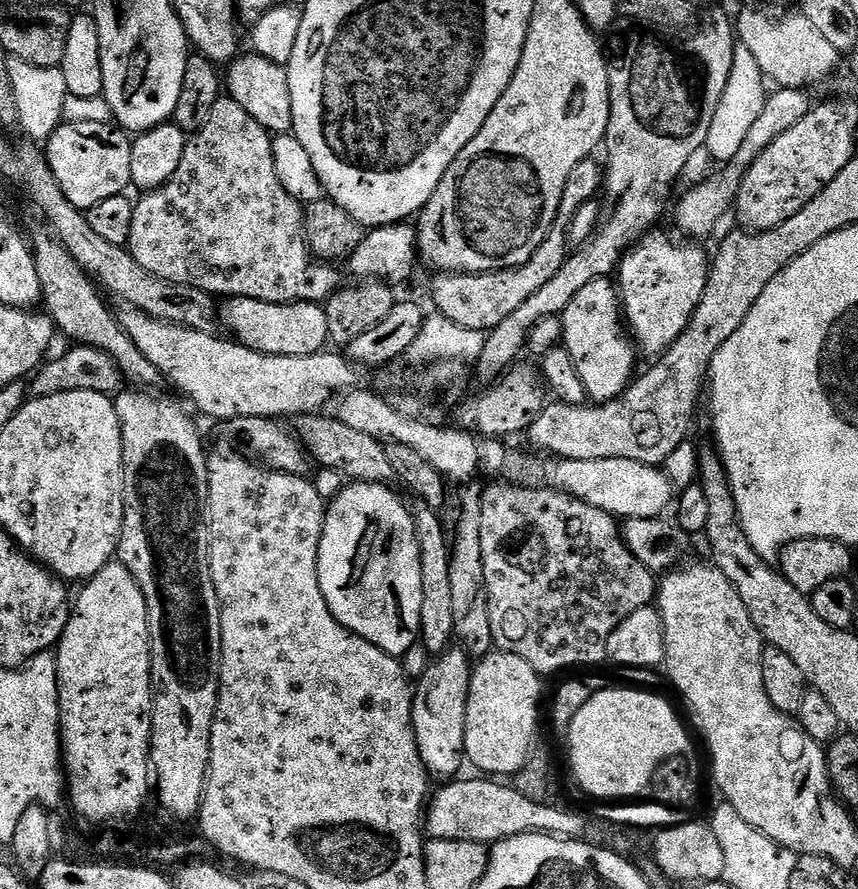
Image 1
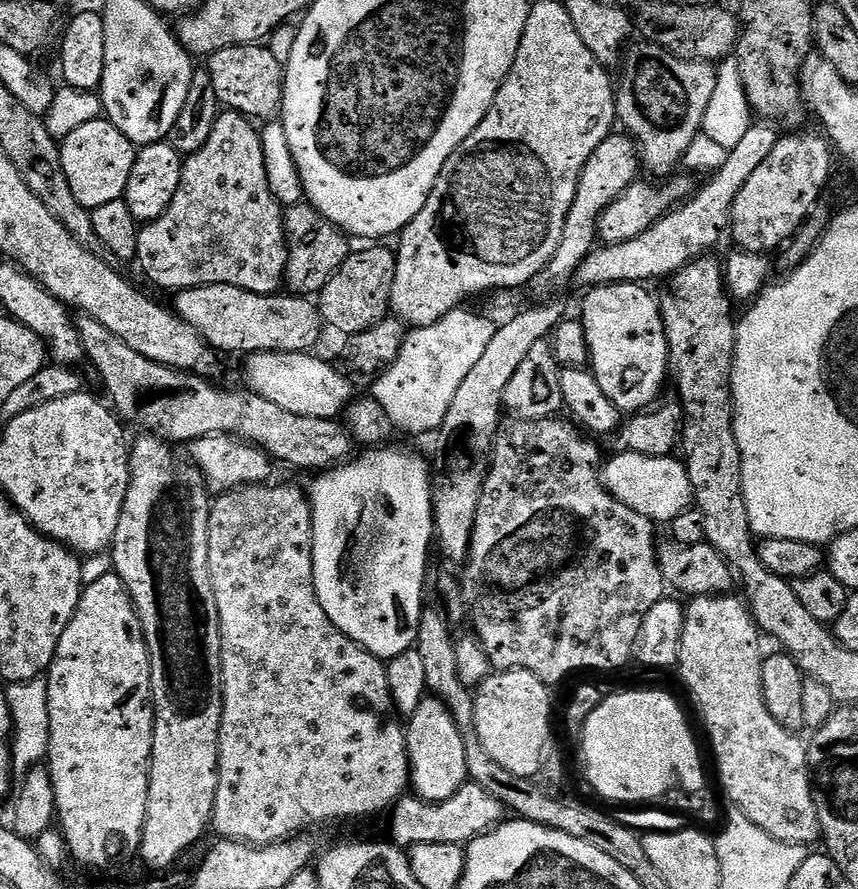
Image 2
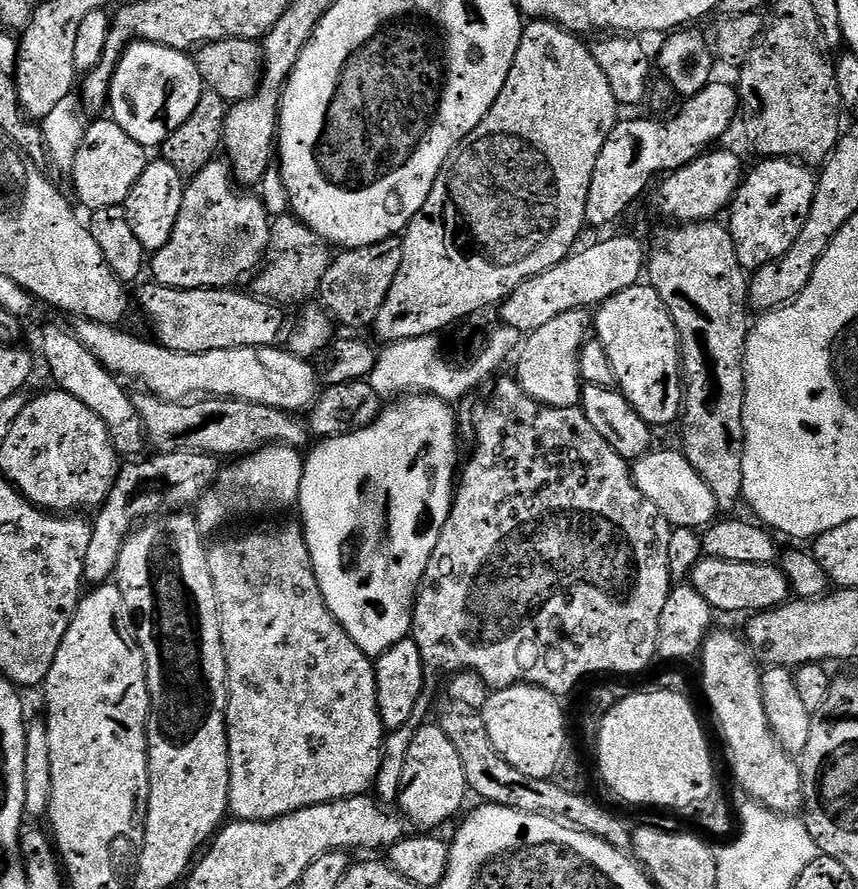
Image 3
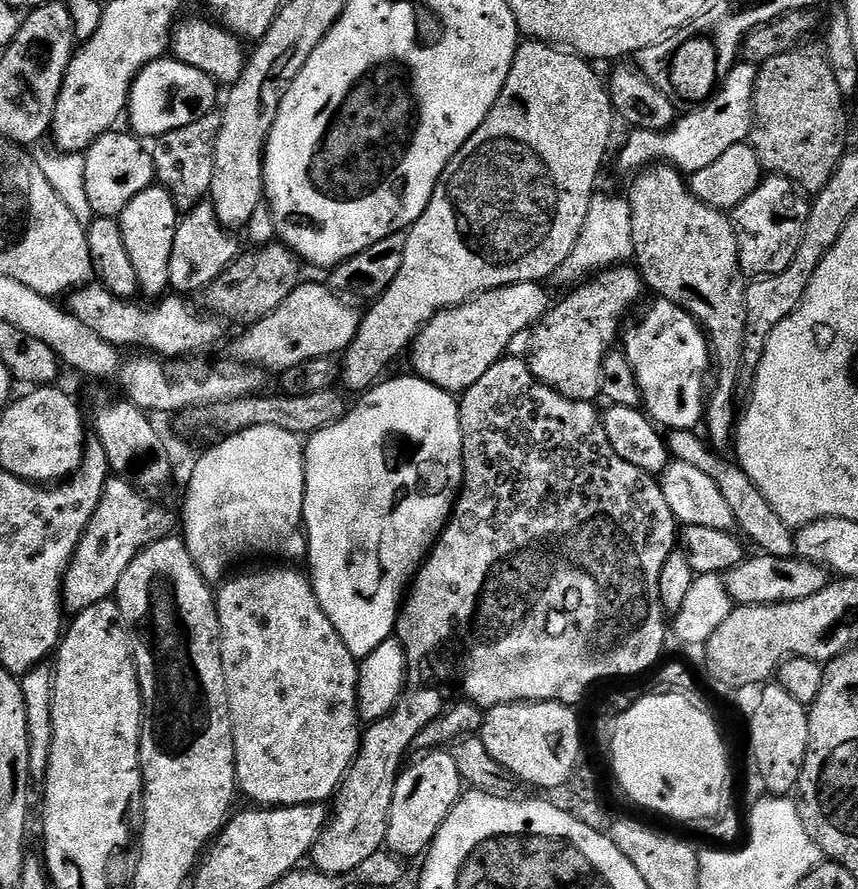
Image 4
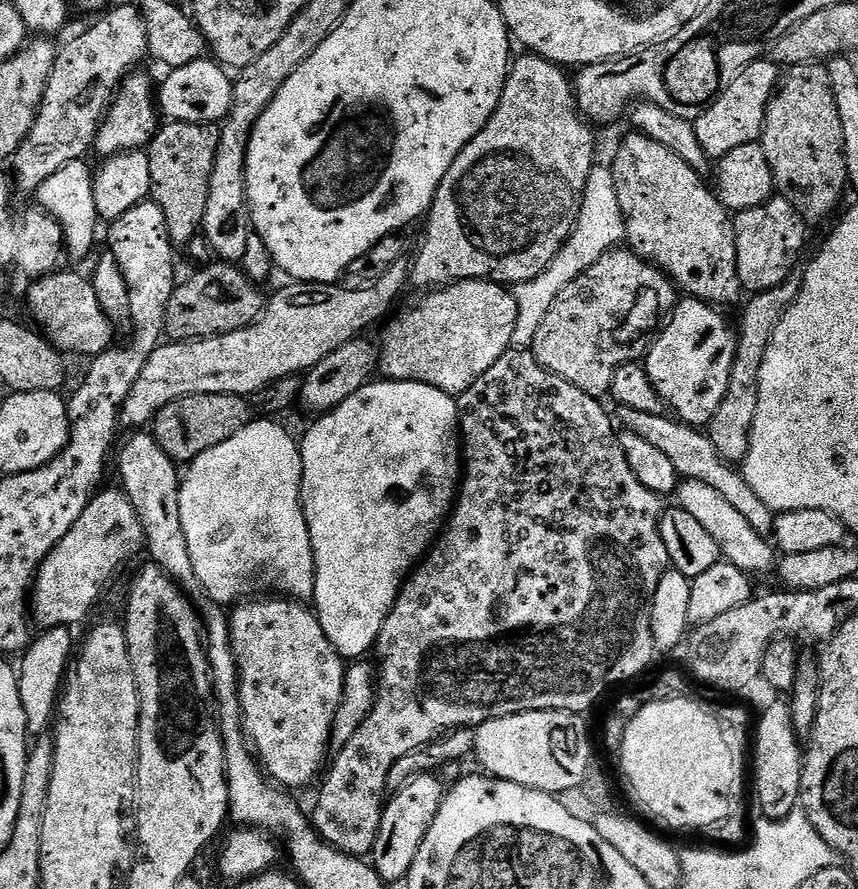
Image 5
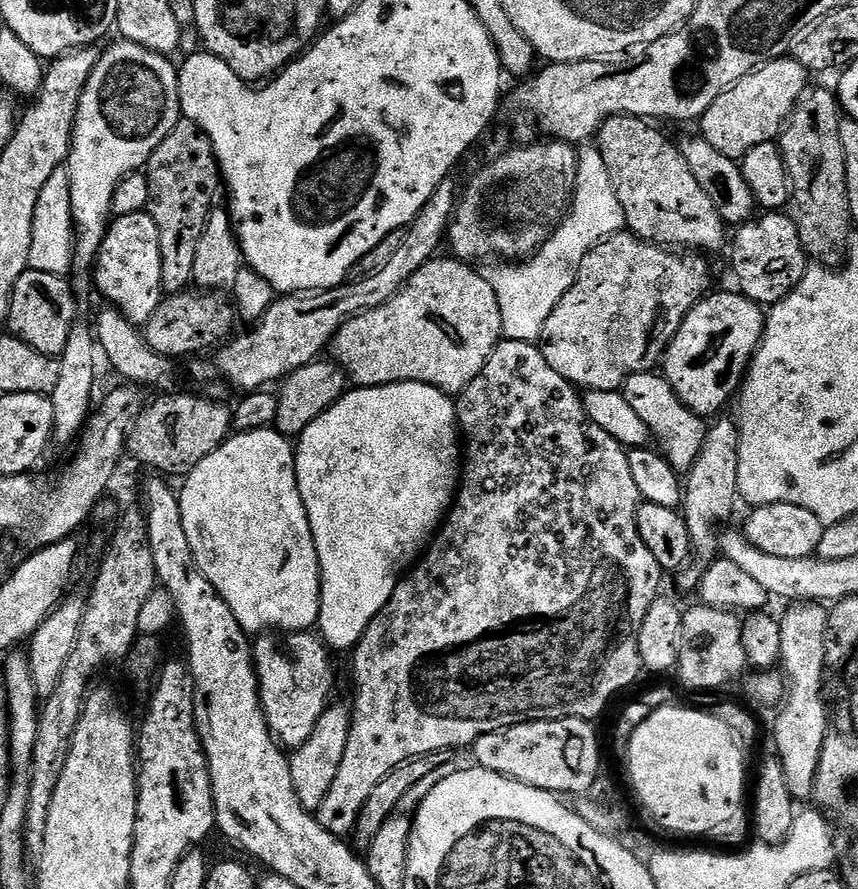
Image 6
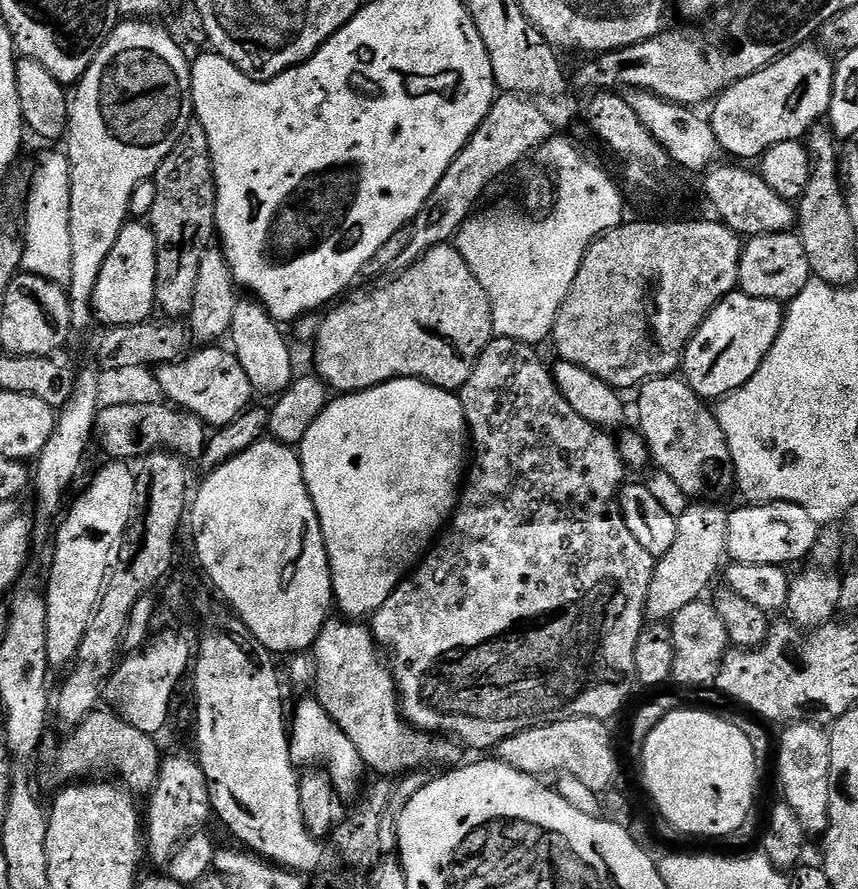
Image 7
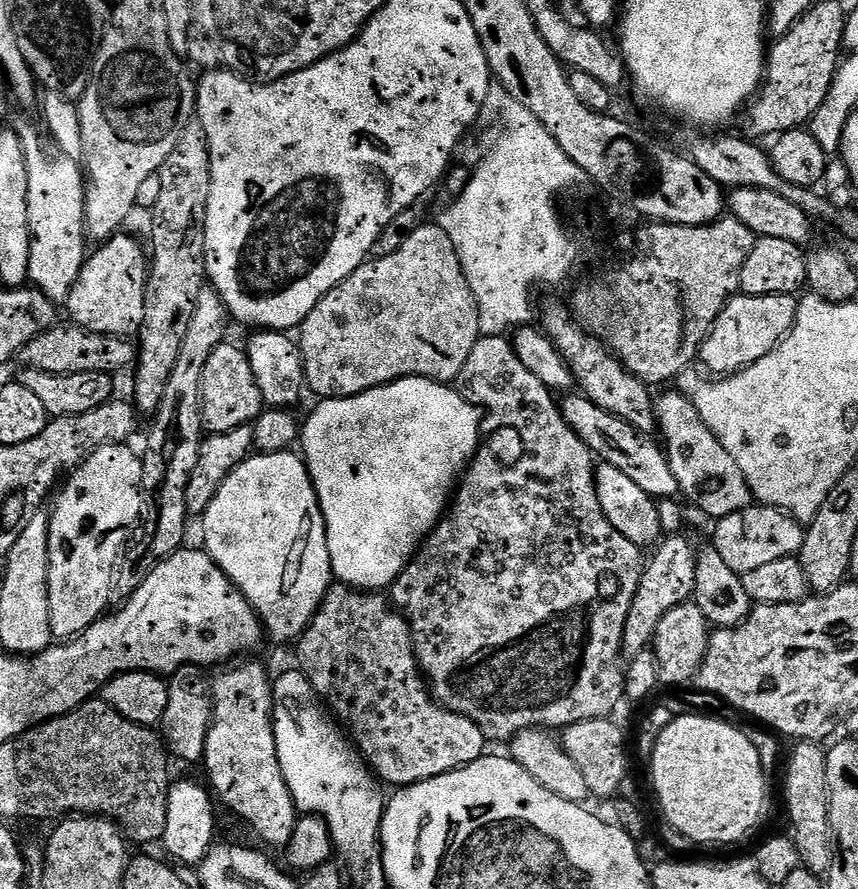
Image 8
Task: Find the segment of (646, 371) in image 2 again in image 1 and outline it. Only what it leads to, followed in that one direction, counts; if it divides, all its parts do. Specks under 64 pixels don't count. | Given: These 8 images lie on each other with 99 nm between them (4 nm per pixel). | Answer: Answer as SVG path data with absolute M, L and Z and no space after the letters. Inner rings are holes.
M608 278L582 286L582 290L574 294L570 306L566 306L562 314L562 347L573 360L574 370L585 387L587 399L597 404L604 404L622 395L637 371L636 364L632 361L634 348L622 327L621 316L613 281Z

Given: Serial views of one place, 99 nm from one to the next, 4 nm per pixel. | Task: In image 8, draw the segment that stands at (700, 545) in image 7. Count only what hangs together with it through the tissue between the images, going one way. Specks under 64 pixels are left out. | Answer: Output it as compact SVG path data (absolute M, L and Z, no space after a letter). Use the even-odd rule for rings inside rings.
M671 535L661 541L654 558L645 565L645 570L638 590L635 592L634 602L626 618L624 631L623 655L631 658L649 651L656 639L658 622L676 605L687 603L692 597L696 580L697 549L684 538L685 535Z

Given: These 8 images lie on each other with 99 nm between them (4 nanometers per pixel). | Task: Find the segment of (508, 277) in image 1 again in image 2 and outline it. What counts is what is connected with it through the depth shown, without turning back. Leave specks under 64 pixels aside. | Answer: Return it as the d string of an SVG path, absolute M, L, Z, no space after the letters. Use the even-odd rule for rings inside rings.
M627 134L607 136L602 142L602 146L598 146L598 150L594 150L594 154L590 154L590 162L586 162L586 166L578 178L578 194L574 194L574 206L570 206L570 214L566 214L566 226L562 230L562 240L558 242L558 248L554 250L544 271L537 274L535 279L537 285L552 284L555 280L566 279L567 276L569 279L575 273L589 252L593 251L594 243L598 238L600 215L631 184L637 183L636 171L639 173L641 168L636 145L632 143L632 137Z

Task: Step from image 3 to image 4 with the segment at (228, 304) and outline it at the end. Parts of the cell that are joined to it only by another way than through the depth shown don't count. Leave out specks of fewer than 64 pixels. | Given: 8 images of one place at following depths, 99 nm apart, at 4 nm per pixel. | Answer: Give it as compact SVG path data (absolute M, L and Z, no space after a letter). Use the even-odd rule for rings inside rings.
M89 282L83 288L76 289L71 293L70 311L72 315L77 316L79 320L86 326L90 326L90 330L94 330L94 334L101 336L103 340L107 340L109 344L114 345L121 350L132 348L149 348L149 353L155 354L160 358L168 358L164 356L188 356L191 352L204 352L207 348L212 348L224 336L225 321L221 320L215 314L205 314L199 307L191 308L187 304L185 297L180 294L168 294L159 301L157 308L147 308L144 304L128 304L127 299L114 296L103 284L99 282Z

